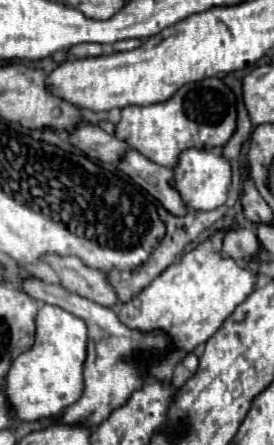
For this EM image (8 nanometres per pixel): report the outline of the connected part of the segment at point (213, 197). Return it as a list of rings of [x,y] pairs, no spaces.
[[[184,150],[178,158],[178,164],[172,168],[174,172],[174,186],[182,196],[182,202],[188,210],[214,210],[226,202],[228,186],[230,186],[230,164],[222,158],[220,152],[208,150]]]

